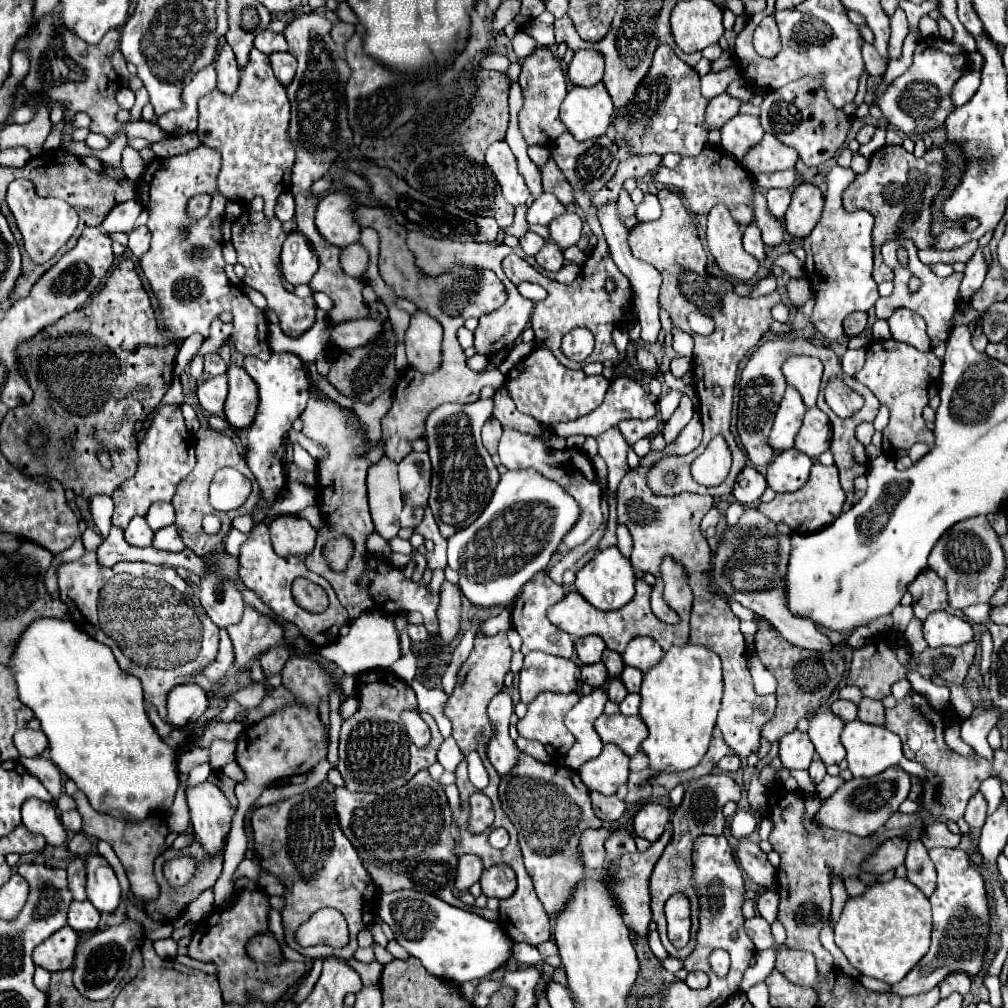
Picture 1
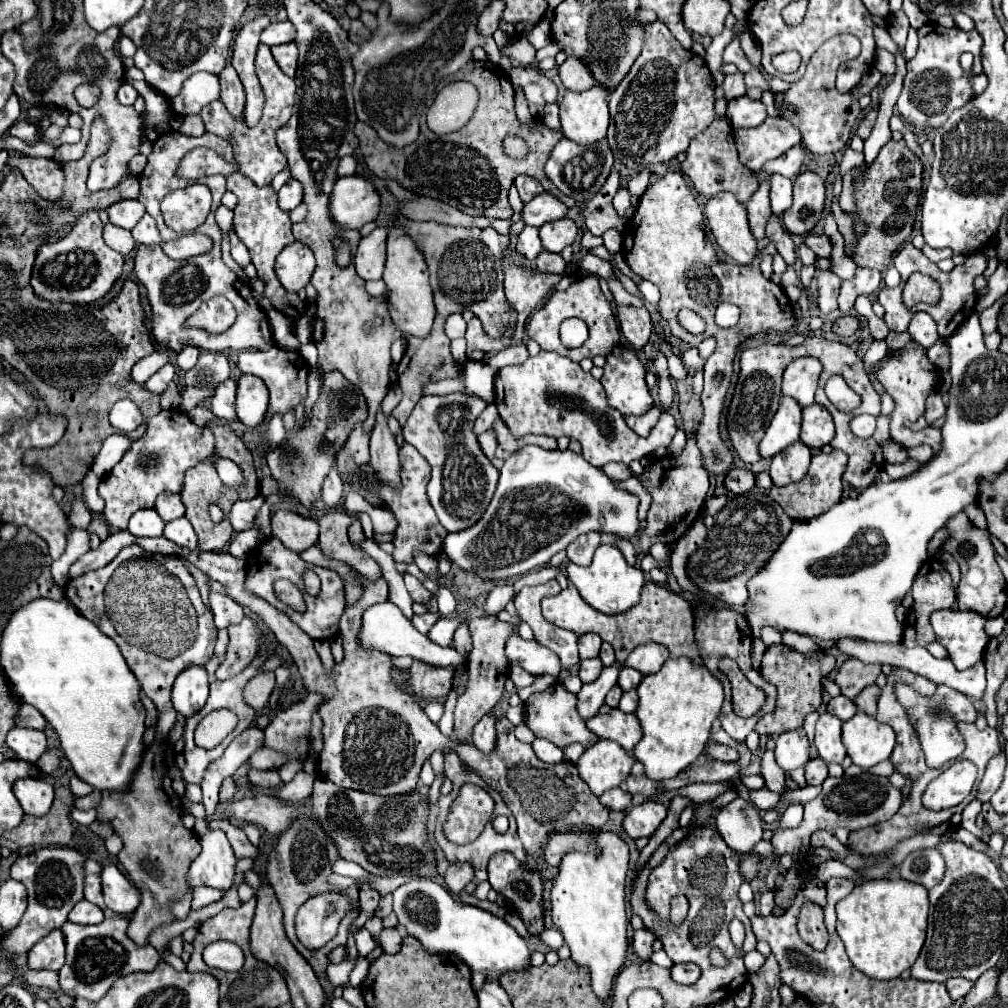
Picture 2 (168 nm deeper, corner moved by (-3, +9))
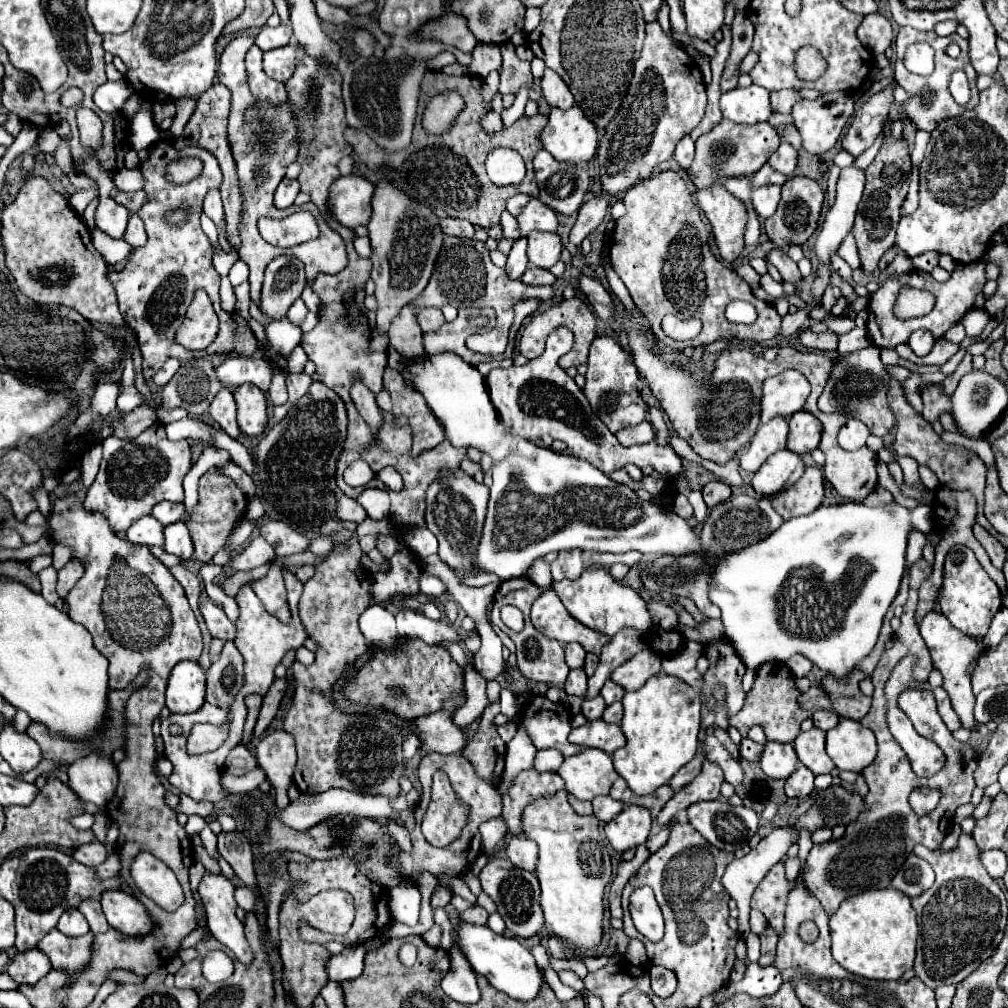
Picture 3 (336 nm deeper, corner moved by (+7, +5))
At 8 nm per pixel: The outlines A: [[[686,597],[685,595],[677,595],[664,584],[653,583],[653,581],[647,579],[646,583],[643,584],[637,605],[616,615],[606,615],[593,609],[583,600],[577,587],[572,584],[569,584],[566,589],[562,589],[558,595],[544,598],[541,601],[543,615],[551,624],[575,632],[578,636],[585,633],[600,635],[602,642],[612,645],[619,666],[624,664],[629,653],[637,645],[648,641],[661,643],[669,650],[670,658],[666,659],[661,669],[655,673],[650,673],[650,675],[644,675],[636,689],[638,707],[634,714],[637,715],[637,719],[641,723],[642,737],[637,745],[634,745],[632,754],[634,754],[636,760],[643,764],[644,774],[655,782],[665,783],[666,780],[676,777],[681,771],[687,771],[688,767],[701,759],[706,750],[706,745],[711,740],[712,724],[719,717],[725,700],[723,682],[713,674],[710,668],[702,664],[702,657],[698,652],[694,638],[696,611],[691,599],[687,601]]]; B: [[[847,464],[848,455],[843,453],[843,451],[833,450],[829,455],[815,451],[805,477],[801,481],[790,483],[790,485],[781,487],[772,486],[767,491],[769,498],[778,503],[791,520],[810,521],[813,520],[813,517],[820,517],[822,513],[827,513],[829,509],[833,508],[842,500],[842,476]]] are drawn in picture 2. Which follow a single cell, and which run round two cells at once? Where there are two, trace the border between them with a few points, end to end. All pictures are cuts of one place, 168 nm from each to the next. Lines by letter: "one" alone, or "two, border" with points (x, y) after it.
A: two, border (670, 658), (685, 655), (701, 664)
B: one

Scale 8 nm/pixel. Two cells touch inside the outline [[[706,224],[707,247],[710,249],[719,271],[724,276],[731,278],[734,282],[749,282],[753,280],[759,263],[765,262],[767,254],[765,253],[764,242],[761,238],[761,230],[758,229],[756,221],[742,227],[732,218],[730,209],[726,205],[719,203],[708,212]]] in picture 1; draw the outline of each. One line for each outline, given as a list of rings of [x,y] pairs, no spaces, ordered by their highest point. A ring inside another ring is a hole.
[[[719,203],[708,212],[706,224],[707,247],[719,271],[734,282],[753,280],[758,260],[743,248],[743,227],[732,218],[730,209]]]
[[[755,220],[743,227],[742,244],[744,250],[754,256],[758,263],[765,262],[767,254],[765,253],[764,242],[761,238],[761,230],[758,229]]]

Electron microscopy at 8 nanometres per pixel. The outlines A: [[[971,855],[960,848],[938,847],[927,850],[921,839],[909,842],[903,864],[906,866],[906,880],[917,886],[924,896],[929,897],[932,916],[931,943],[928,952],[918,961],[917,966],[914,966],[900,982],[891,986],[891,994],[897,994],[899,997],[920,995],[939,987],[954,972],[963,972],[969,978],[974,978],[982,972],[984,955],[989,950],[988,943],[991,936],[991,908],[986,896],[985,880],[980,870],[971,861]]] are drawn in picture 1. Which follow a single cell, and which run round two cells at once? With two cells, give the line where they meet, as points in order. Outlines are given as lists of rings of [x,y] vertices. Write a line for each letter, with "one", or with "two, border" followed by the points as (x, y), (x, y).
A: two, border (928, 850), (929, 860), (933, 864), (936, 873), (935, 889), (929, 897)

